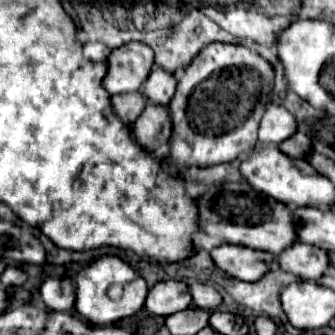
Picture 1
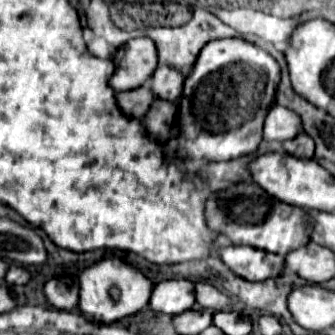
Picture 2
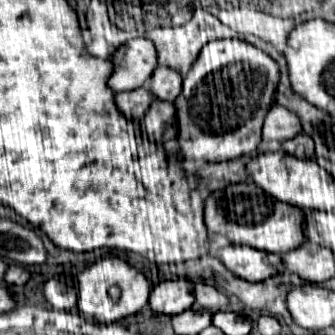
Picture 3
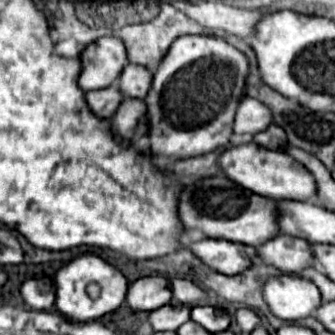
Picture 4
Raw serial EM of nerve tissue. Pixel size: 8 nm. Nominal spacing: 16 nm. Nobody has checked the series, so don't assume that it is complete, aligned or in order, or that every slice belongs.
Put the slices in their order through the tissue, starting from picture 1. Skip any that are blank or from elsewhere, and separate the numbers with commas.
1, 4, 3, 2

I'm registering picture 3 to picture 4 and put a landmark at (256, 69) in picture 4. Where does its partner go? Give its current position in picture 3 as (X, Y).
(285, 77)

